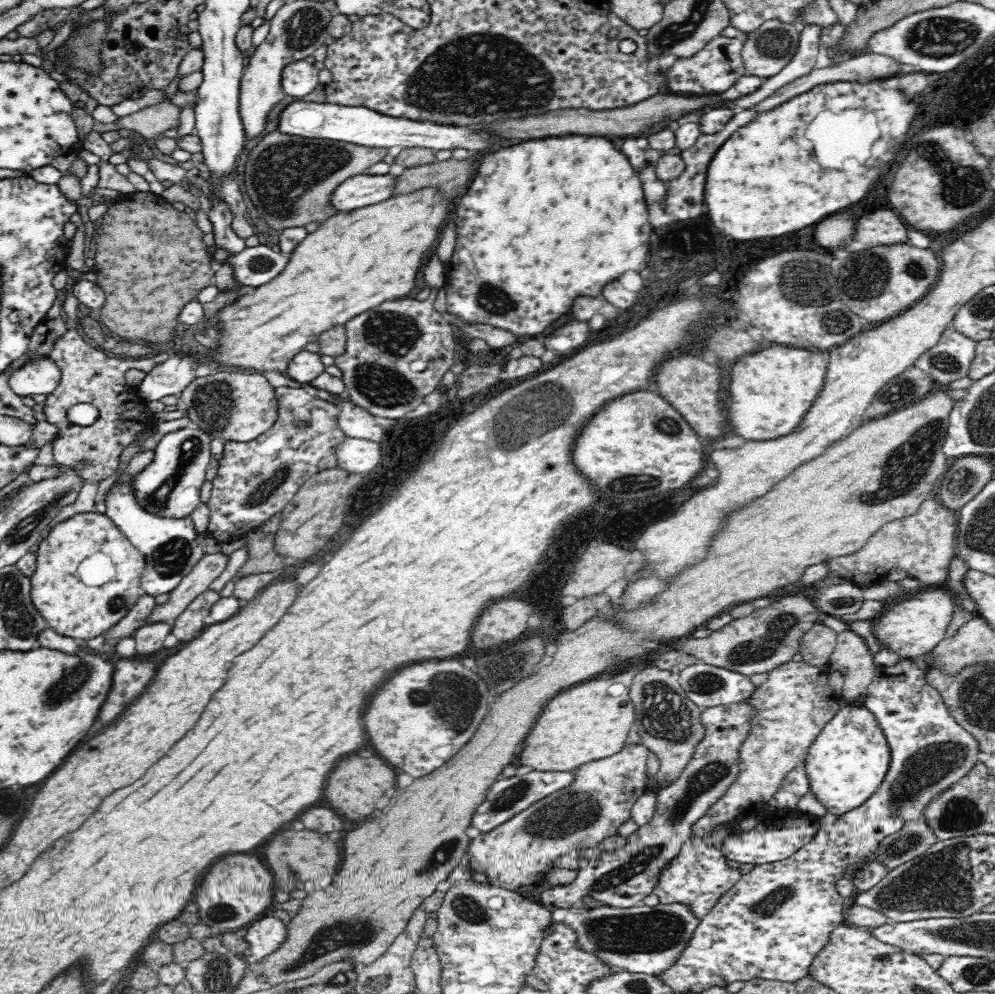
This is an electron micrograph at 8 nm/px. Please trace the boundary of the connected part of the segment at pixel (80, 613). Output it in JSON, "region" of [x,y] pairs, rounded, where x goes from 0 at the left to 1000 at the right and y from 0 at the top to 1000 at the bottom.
{"region":[[[95,513],[76,517],[52,531],[46,542],[42,542],[36,554],[38,569],[31,578],[32,606],[38,616],[46,622],[50,632],[62,640],[90,644],[119,628],[129,614],[143,599],[142,581],[146,570],[146,559],[125,539],[109,519]]]}

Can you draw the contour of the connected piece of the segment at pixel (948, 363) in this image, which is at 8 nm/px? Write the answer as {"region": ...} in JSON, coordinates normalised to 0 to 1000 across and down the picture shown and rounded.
{"region":[[[955,327],[947,334],[941,348],[926,356],[919,367],[933,375],[941,385],[955,387],[973,377],[980,352],[981,343]]]}

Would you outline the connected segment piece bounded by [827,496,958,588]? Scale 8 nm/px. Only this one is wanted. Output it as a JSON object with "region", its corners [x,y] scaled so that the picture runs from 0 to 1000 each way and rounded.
{"region":[[[942,500],[930,503],[918,519],[909,522],[898,523],[879,535],[864,553],[850,559],[840,559],[832,562],[831,567],[834,575],[848,581],[854,587],[863,591],[875,591],[887,586],[896,571],[907,571],[913,575],[914,584],[923,584],[927,591],[951,590],[953,584],[953,570],[955,563],[962,559],[962,516],[951,511],[945,506]]]}

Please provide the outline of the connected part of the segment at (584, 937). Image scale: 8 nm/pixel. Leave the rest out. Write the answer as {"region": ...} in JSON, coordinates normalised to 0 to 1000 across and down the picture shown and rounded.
{"region":[[[644,909],[635,913],[602,912],[595,915],[587,913],[561,913],[555,914],[555,930],[569,930],[580,941],[583,955],[595,959],[598,964],[623,976],[636,979],[647,979],[660,983],[664,978],[671,976],[680,967],[681,961],[693,950],[697,938],[705,925],[699,924],[695,914],[687,909],[659,909],[659,911],[646,911]]]}

